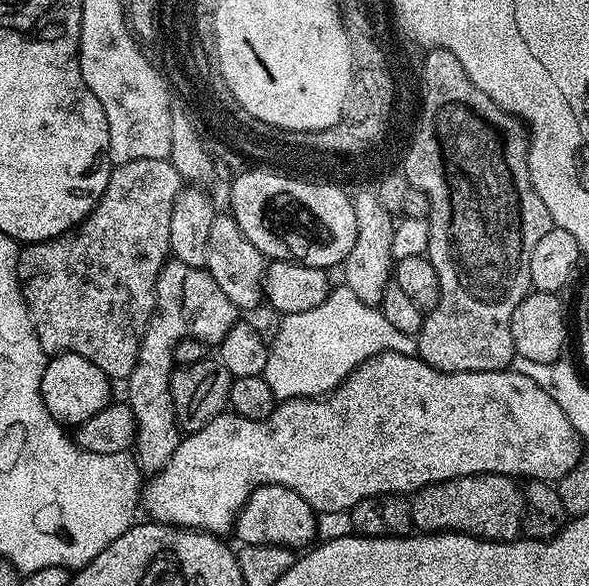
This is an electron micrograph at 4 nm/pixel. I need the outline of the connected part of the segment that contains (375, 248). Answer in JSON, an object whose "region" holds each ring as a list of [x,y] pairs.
{"region":[[[360,191],[360,194],[351,198],[355,218],[357,219],[357,238],[354,247],[342,264],[344,270],[343,284],[362,303],[379,306],[384,289],[390,284],[390,278],[394,273],[394,260],[391,247],[394,242],[394,233],[397,222],[394,220],[393,212],[390,212],[379,202],[377,194],[372,191]]]}

